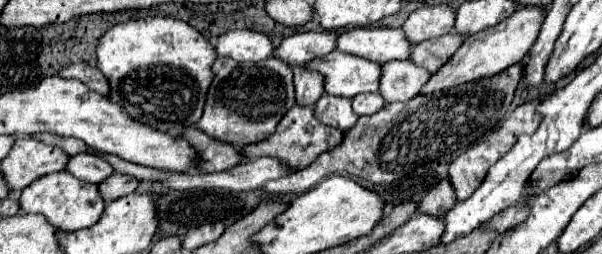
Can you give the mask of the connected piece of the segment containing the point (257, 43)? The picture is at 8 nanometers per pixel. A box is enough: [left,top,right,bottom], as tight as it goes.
[217,30,273,62]

